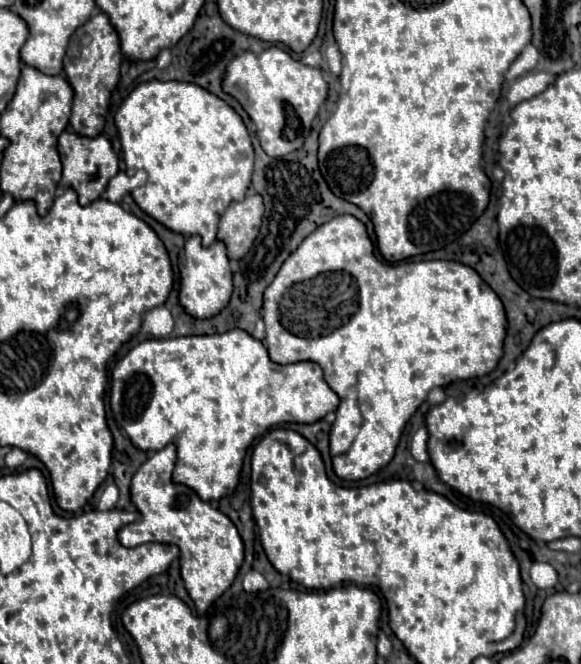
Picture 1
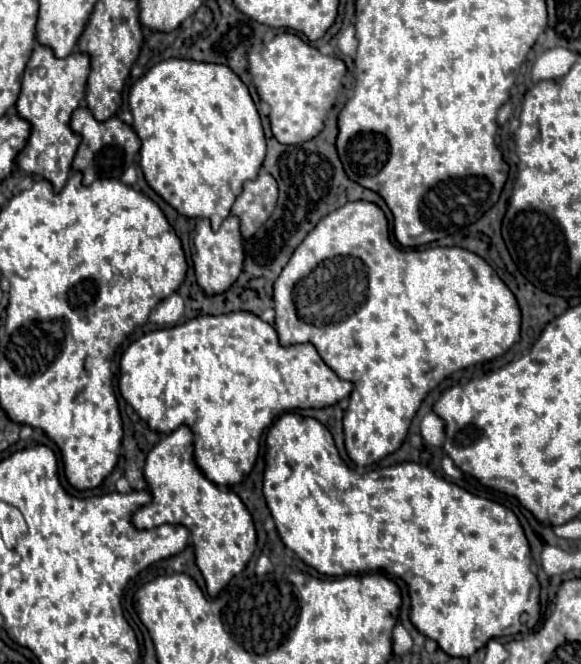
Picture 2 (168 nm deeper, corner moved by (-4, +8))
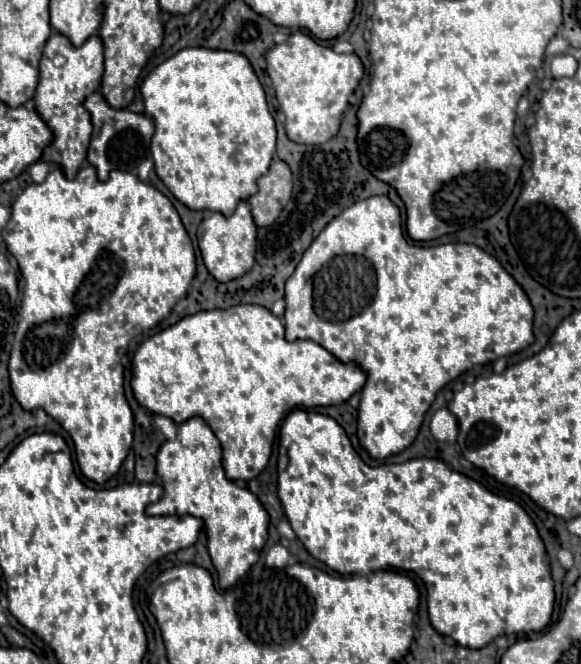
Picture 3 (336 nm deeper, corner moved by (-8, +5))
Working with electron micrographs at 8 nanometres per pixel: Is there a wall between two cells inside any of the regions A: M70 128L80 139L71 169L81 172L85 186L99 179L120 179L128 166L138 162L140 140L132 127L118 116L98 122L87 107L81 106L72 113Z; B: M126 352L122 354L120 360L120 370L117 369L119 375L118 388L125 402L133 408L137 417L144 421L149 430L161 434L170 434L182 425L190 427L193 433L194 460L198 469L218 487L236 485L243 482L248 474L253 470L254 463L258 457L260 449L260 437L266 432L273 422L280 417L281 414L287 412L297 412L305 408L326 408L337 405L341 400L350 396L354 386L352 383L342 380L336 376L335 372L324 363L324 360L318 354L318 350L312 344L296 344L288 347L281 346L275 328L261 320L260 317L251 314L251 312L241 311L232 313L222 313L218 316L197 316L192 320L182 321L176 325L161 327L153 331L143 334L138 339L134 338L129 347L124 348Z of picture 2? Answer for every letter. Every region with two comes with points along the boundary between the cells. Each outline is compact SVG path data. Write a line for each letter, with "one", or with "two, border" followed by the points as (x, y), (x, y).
A: one
B: one

